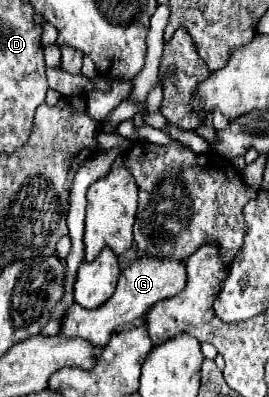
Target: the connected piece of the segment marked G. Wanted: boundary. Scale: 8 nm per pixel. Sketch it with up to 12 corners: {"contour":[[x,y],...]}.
{"contour":[[134,260],[88,312],[72,304],[62,334],[104,348],[118,326],[186,286],[184,260]]}

